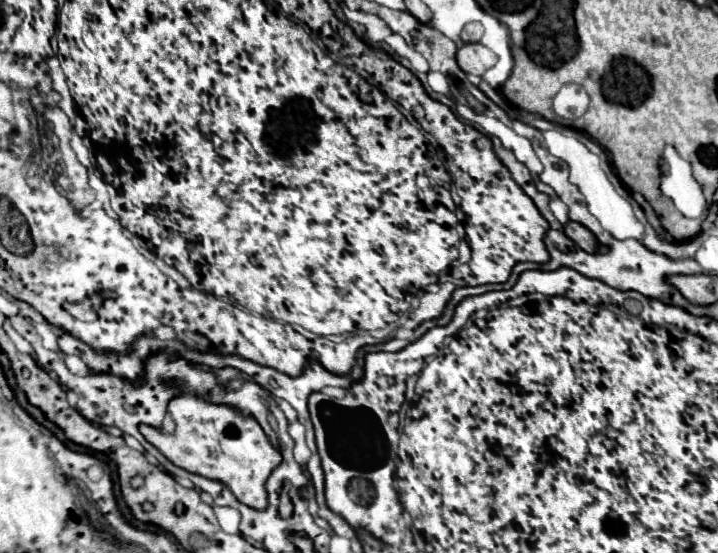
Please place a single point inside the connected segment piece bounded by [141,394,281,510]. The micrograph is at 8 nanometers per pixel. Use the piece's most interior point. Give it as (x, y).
(212, 441)

